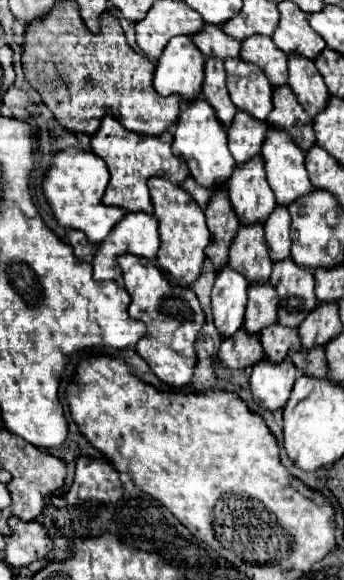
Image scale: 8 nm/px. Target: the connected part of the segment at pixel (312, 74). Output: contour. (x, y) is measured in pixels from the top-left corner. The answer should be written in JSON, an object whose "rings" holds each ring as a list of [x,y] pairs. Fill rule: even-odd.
{"rings":[[[302,54],[288,56],[288,86],[294,90],[310,118],[314,118],[328,100],[328,88],[322,76],[314,62],[302,58]]]}

